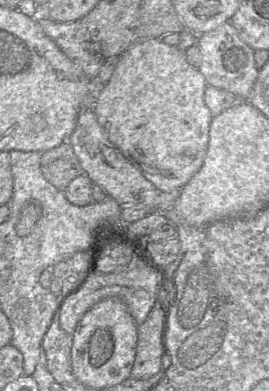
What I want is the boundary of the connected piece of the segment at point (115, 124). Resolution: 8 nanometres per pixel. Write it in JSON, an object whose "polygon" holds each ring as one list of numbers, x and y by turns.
{"polygon":[[149,39,119,56,111,79,97,97,94,114,110,142,146,179,160,191,179,192,201,169,208,150,213,115,204,102,206,87,205,77,187,62,184,51,160,39]]}

